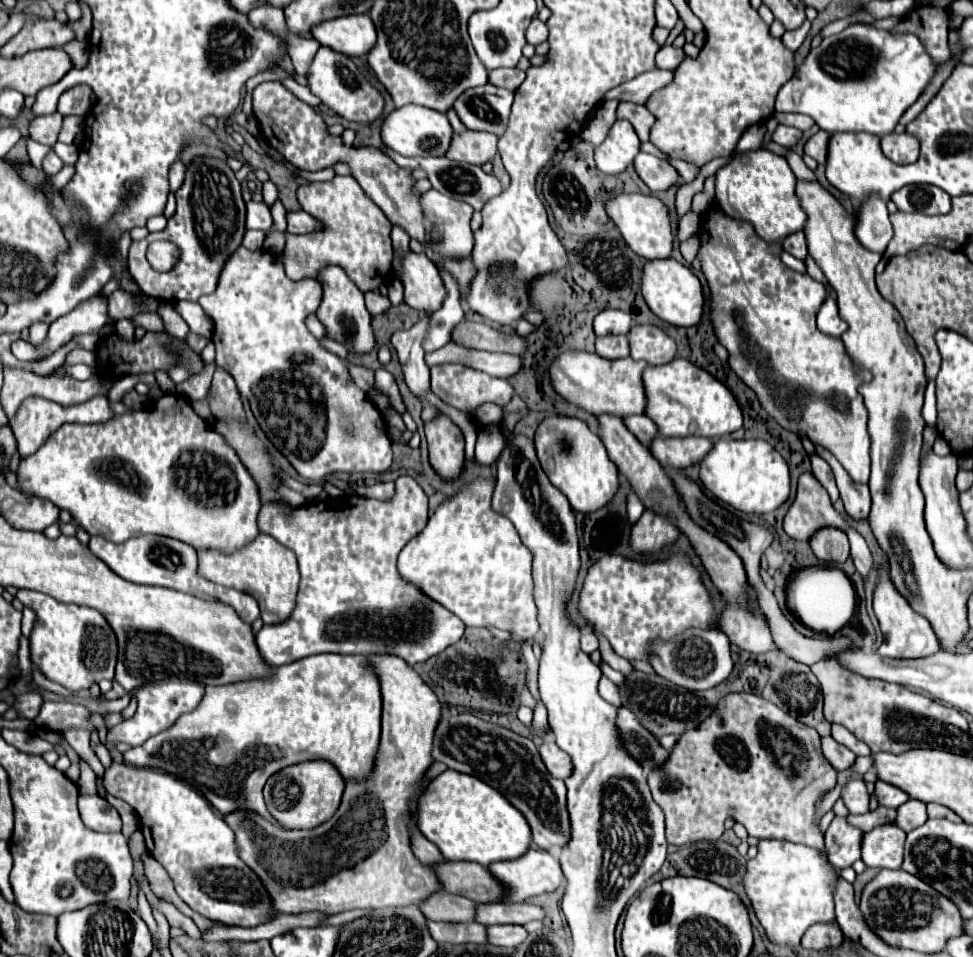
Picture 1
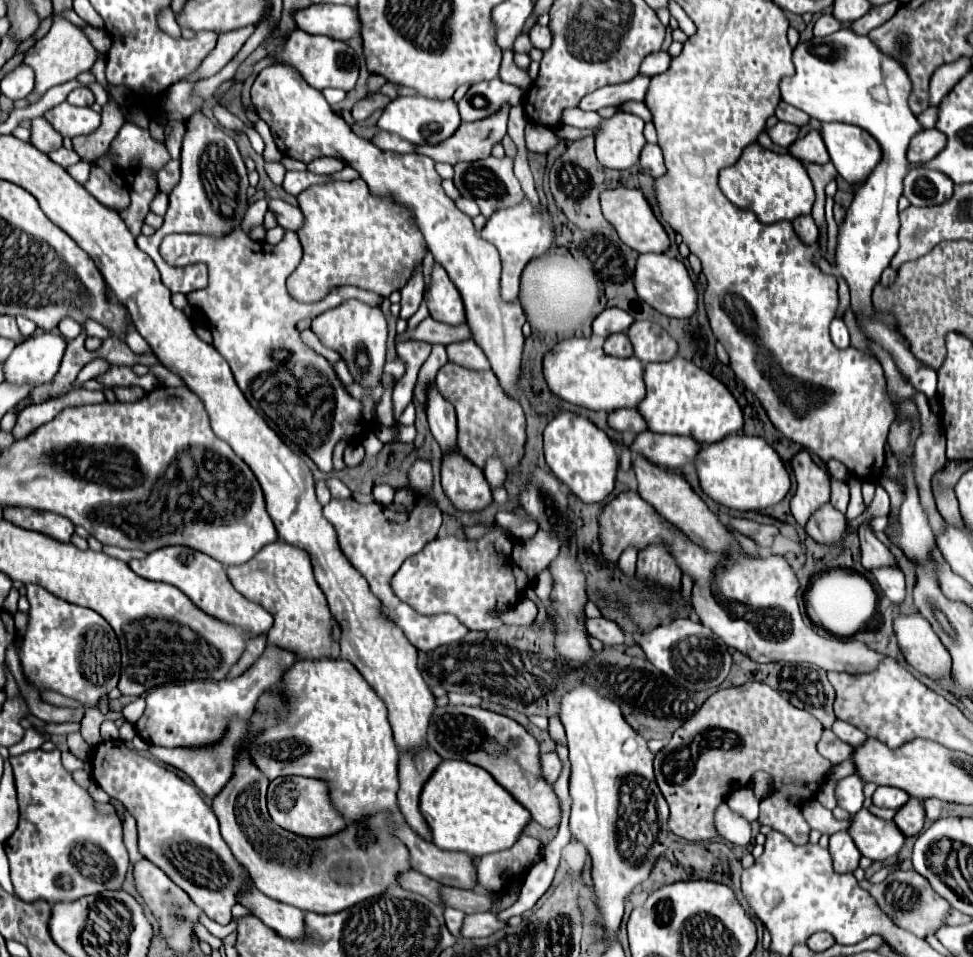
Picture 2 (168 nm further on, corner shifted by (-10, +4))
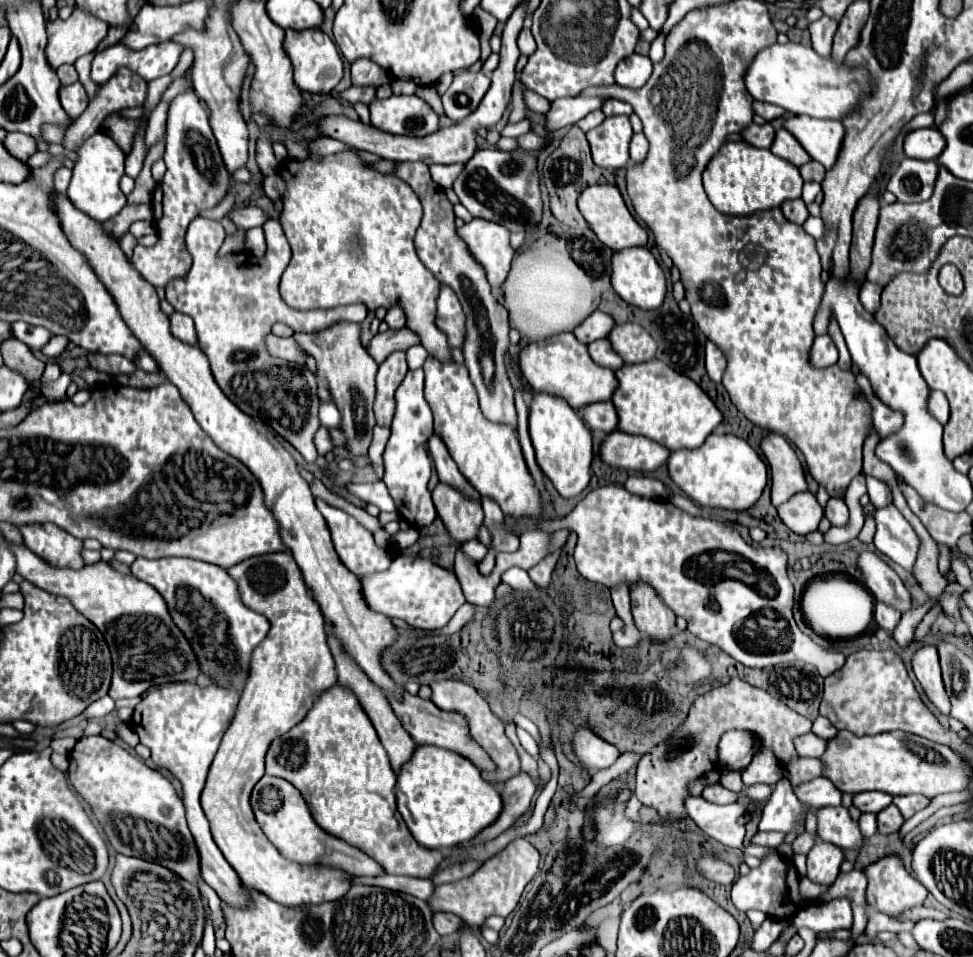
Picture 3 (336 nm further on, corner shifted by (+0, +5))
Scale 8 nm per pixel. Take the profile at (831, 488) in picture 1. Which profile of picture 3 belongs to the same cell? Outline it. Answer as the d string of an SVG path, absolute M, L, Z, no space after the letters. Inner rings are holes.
M829 499L827 507L825 507L825 517L831 521L831 525L841 527L849 523L849 509L845 505L843 499Z

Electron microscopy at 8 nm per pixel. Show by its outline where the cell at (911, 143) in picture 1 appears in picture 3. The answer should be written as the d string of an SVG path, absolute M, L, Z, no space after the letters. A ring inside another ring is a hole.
M937 127L915 129L905 137L905 157L937 159L945 149L945 137Z

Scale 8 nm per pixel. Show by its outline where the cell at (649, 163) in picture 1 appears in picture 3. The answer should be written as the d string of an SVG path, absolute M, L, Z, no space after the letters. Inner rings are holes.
M635 133L631 139L631 161L633 163L641 163L647 157L649 151L649 143L645 139L643 133Z

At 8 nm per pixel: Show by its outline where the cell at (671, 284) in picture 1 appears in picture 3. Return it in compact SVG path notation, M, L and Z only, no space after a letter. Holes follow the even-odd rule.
M631 247L615 251L611 257L611 285L623 301L641 309L657 309L665 299L665 273L647 247Z

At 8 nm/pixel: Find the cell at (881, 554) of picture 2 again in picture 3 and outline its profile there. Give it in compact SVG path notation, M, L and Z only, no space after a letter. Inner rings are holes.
M863 551L859 555L859 567L867 575L865 585L875 601L887 601L887 605L895 605L895 609L899 609L901 613L911 609L909 591L885 561L881 561L871 551Z

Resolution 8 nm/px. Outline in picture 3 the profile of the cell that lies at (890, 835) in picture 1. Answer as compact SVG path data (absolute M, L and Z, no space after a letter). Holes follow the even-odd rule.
M823 807L815 811L817 835L823 841L831 841L841 849L859 849L863 845L863 835L859 825L851 819L845 807Z

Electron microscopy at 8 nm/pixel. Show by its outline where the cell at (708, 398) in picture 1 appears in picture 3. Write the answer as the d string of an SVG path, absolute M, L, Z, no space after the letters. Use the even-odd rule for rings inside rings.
M651 359L637 365L623 365L615 371L617 389L611 403L617 409L617 429L631 435L643 435L663 443L669 451L695 449L705 443L707 435L723 421L721 411L707 393L689 377L673 371L667 363Z

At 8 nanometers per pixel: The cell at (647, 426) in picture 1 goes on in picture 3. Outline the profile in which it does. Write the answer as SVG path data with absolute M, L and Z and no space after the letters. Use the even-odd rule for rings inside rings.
M611 401L585 405L579 413L591 431L611 433L617 429L617 413L615 413L615 407Z

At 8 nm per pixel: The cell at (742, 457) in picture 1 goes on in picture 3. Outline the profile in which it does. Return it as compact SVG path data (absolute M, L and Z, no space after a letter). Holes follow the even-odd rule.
M711 433L711 437L707 437L707 441L699 449L673 451L667 459L667 469L673 483L689 499L693 499L703 507L745 511L761 497L767 485L765 463L745 439L735 435Z

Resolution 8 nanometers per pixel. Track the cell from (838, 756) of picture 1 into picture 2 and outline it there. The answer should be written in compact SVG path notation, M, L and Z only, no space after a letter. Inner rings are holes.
M825 730L823 732L823 738L819 740L817 750L819 750L821 756L825 756L827 760L831 760L835 766L853 758L853 746L849 746L847 742L841 742L833 734L833 730Z

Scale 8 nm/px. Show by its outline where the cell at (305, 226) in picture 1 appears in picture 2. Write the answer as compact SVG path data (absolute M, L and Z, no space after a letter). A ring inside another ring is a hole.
M269 200L269 210L273 210L277 214L277 222L279 226L297 232L303 226L303 212L299 210L299 206L291 206L283 200Z

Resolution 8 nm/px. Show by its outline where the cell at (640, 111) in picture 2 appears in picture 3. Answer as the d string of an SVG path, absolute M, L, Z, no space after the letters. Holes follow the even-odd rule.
M607 99L603 101L603 109L601 109L607 117L609 115L631 115L633 109L629 103L623 103L623 101L617 101L617 99Z

